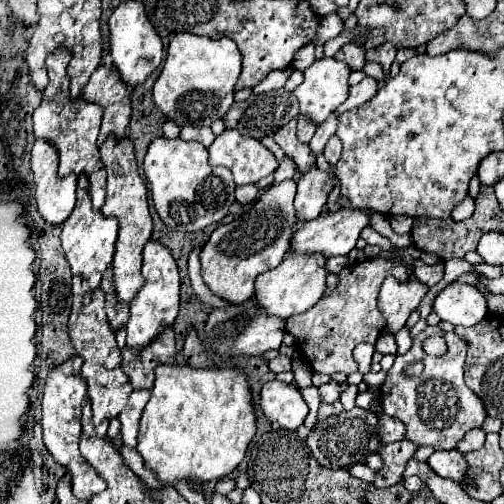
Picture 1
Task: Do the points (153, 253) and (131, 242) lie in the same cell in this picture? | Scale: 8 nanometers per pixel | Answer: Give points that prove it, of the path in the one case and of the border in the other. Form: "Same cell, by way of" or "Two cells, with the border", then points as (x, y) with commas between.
Two cells, with the border (129, 304), (142, 290), (145, 283), (141, 274), (143, 250), (146, 243), (150, 240)

